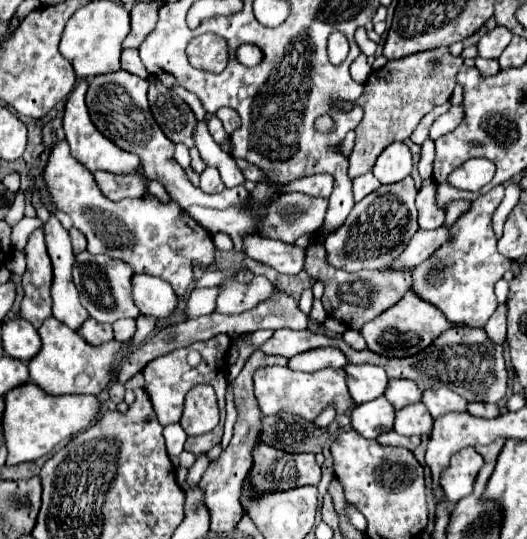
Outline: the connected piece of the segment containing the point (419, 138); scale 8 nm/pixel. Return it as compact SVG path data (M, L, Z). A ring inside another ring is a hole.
M445 102L445 104L437 106L437 108L433 108L427 116L423 116L423 120L419 122L419 126L417 126L415 132L411 134L411 140L413 140L415 144L423 144L423 142L427 140L427 136L429 136L429 128L431 128L431 124L433 124L441 114L445 114L449 108L451 108L451 102Z

